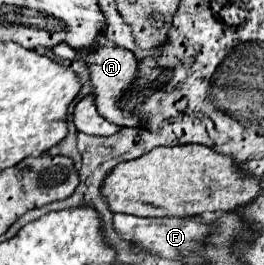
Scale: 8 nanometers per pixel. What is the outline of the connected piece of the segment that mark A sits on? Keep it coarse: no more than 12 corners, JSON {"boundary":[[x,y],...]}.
{"boundary":[[124,47],[74,49],[52,53],[82,59],[90,73],[98,113],[106,121],[138,125],[118,109],[120,95],[134,81],[138,61]]}

